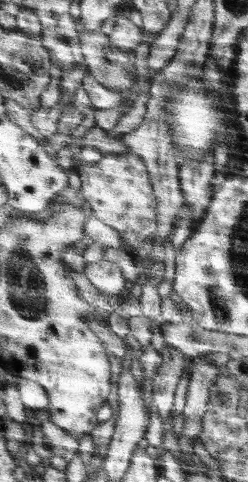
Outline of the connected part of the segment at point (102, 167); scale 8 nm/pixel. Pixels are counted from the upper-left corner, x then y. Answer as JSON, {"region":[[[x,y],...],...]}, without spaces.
{"region":[[[131,149],[129,152],[106,154],[98,163],[85,165],[77,169],[86,200],[91,204],[91,208],[98,219],[111,225],[118,230],[123,241],[127,241],[132,248],[142,247],[144,241],[155,239],[158,233],[159,224],[159,199],[156,196],[152,176],[145,159]]]}

